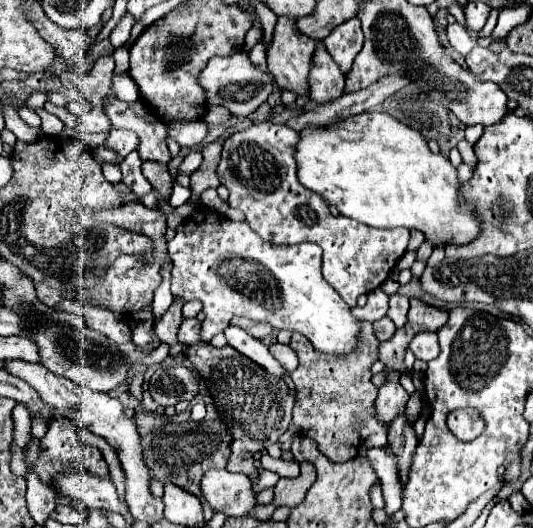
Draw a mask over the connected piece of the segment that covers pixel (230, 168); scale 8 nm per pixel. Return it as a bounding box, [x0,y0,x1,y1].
[217,124,409,306]

